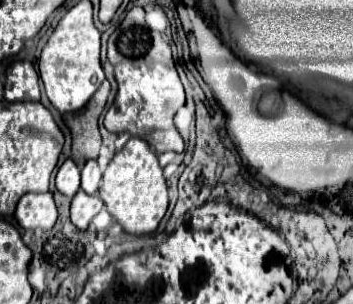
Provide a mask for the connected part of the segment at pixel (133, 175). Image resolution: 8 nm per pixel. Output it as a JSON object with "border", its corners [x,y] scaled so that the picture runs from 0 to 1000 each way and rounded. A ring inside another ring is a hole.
{"border":[[[371,451],[343,497],[326,503],[326,516],[309,530],[280,641],[303,681],[303,694],[320,707],[320,720],[371,773],[416,773],[445,753],[456,720],[473,694],[473,602],[462,582],[462,556],[445,530],[445,510],[428,497],[428,484],[394,457]]]}

